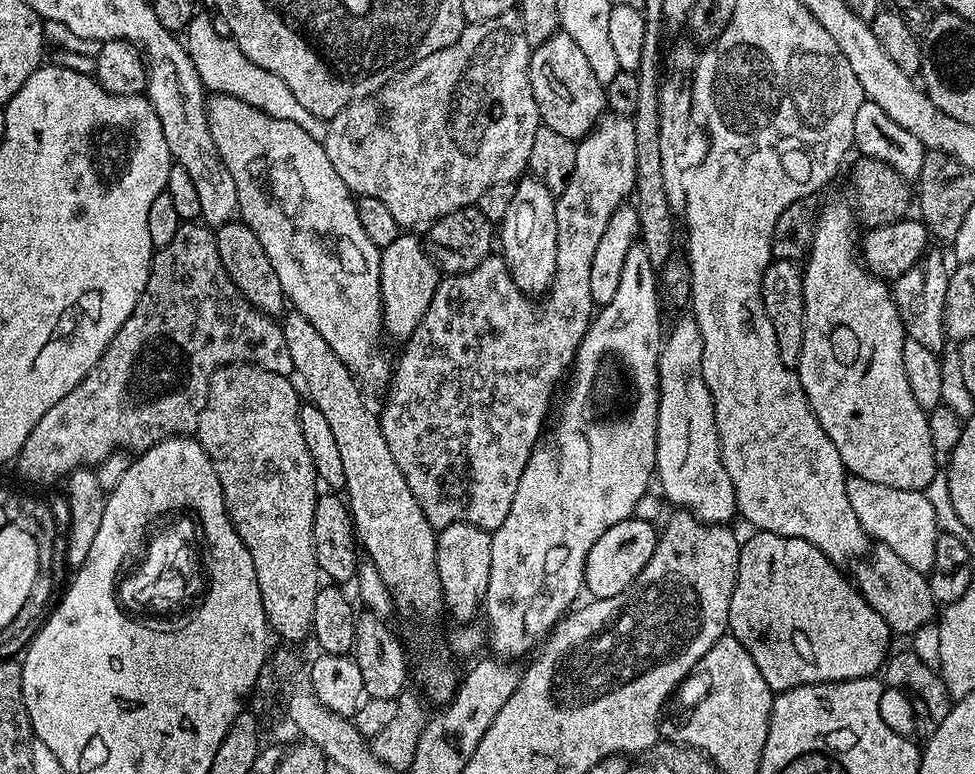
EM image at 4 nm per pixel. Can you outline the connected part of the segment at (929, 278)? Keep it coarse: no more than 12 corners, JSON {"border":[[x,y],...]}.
{"border":[[932,250],[891,285],[905,337],[946,348],[950,268]]}

